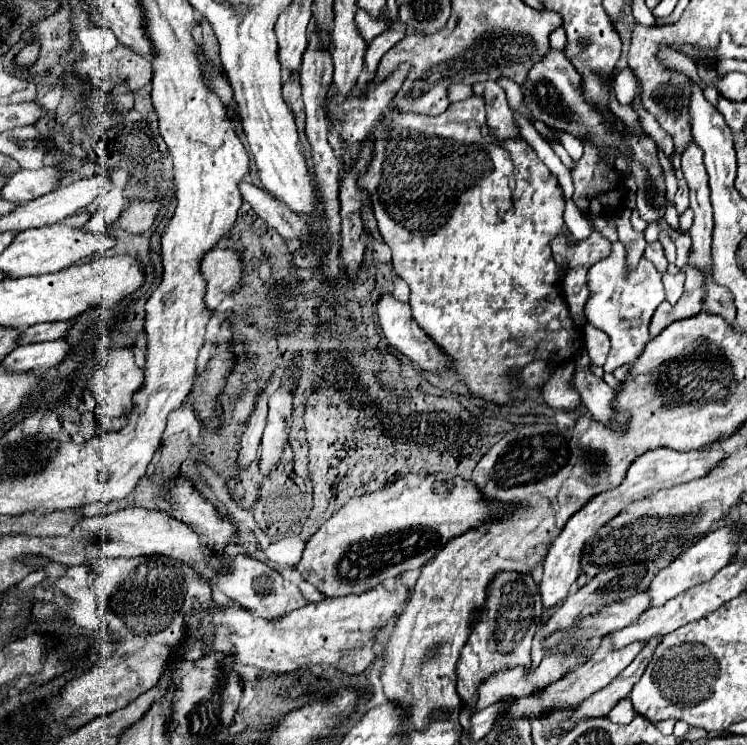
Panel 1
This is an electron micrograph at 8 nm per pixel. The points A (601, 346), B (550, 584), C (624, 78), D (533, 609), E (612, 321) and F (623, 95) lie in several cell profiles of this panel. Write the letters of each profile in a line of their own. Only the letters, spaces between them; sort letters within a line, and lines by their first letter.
A
B
C F
D
E

